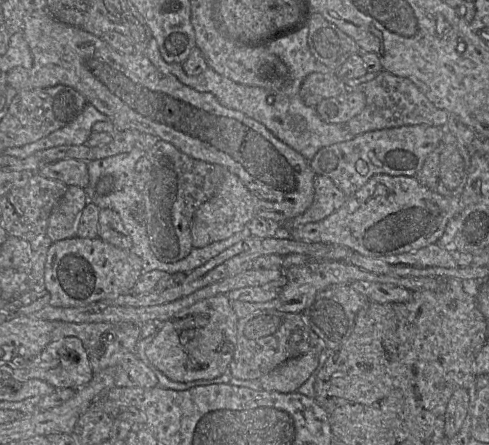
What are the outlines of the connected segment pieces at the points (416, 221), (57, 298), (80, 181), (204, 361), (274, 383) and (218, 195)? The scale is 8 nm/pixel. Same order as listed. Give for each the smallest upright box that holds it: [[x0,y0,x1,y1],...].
[[289,174,461,257],[43,237,144,307],[38,160,89,188],[145,294,238,382],[259,354,318,392],[191,170,256,248]]

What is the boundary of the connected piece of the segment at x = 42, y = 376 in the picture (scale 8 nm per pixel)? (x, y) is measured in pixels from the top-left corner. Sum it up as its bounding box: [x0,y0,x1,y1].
[2,337,94,390]

